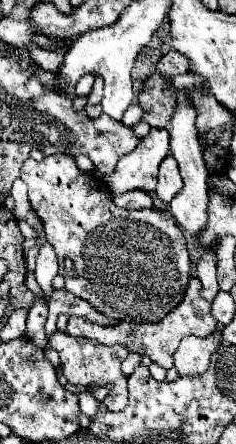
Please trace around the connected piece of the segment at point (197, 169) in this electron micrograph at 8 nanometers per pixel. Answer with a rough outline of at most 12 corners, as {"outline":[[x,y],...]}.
{"outline":[[179,93],[171,155],[185,187],[169,203],[181,229],[207,225],[207,167],[195,107]]}

